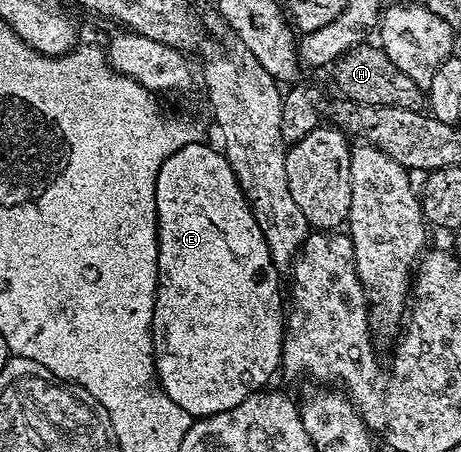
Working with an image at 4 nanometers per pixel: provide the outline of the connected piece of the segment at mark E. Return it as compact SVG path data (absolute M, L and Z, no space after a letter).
M200 140L187 143L179 148L159 168L159 176L155 184L155 202L157 204L157 292L153 299L153 361L157 367L157 381L161 389L179 408L192 414L194 419L206 418L219 412L227 412L247 396L256 394L258 390L268 387L273 373L282 365L281 349L285 343L286 315L281 314L281 282L279 271L271 260L271 252L267 248L267 240L263 240L263 232L259 232L259 224L253 215L253 209L245 198L243 188L226 160L224 153L213 146L204 146Z

